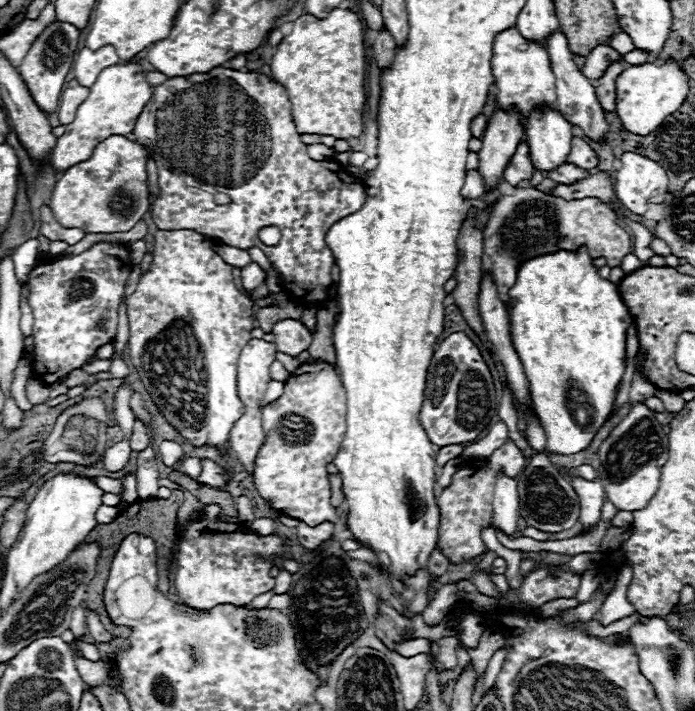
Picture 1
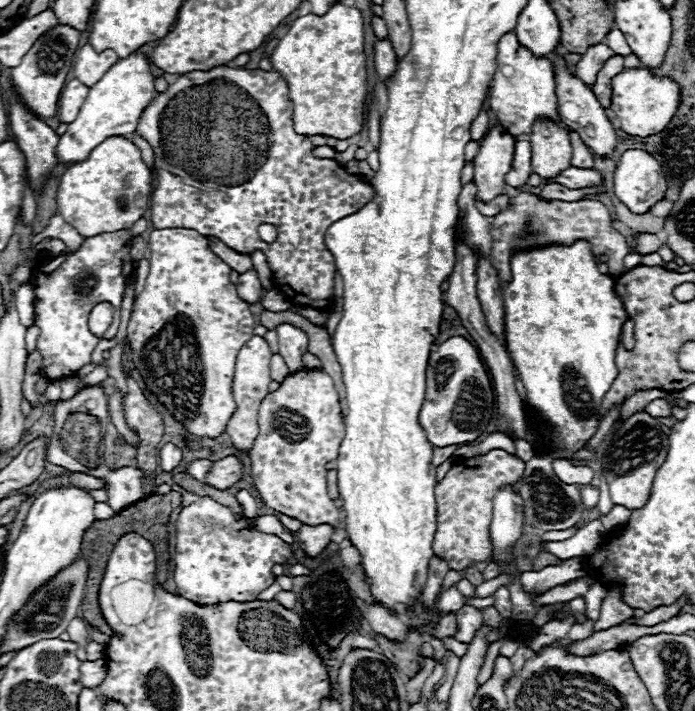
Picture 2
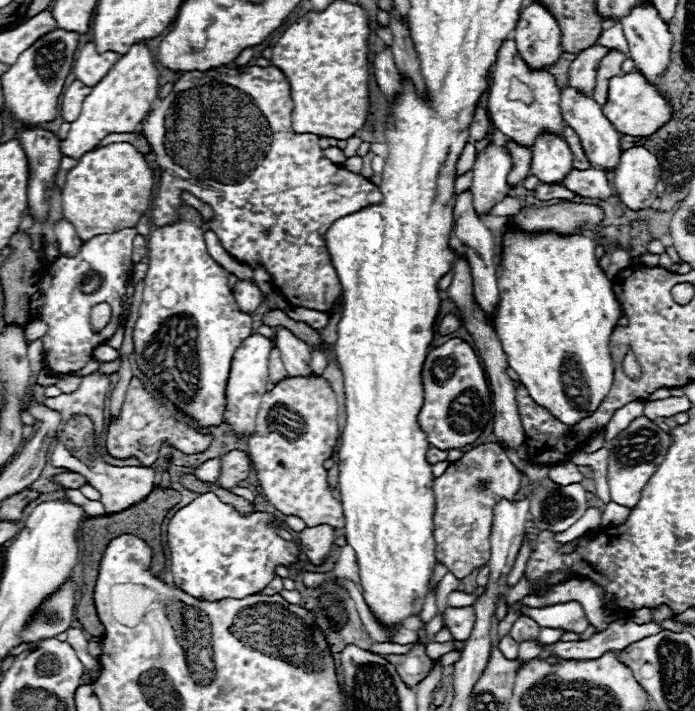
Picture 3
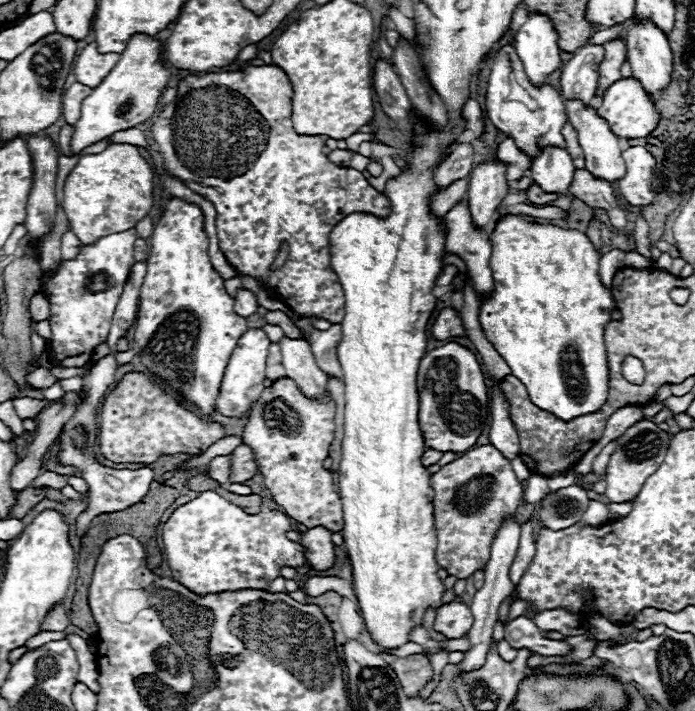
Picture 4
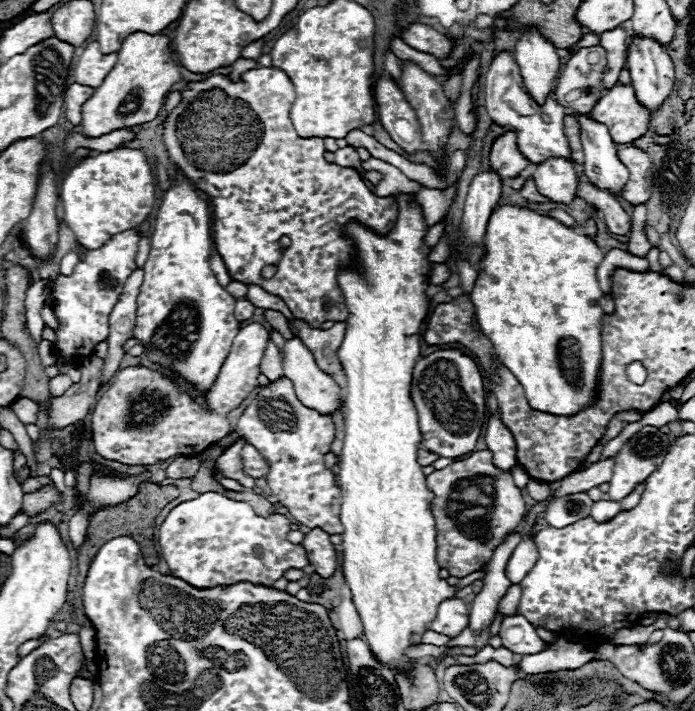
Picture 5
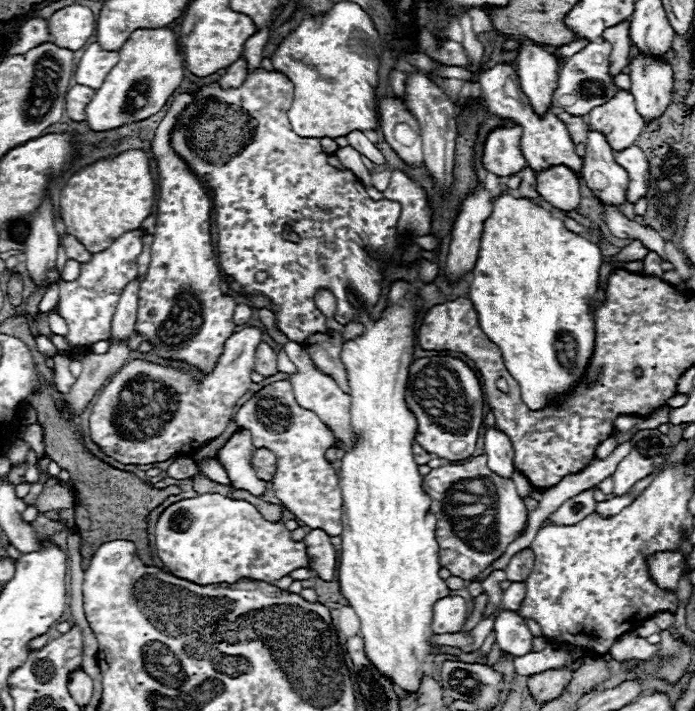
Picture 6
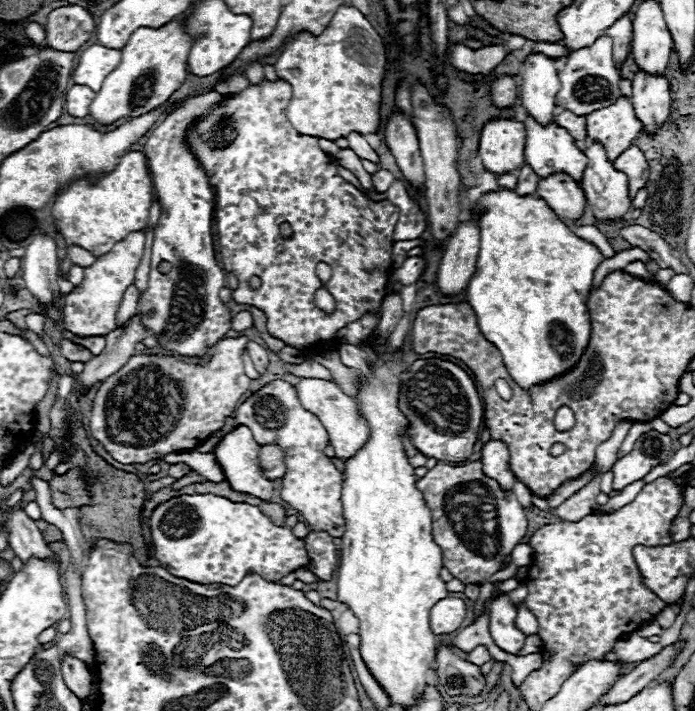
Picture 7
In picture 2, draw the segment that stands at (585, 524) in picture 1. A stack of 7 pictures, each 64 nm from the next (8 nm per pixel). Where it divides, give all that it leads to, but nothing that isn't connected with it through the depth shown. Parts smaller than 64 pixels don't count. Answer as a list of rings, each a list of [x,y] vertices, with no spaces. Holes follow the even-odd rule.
[[[582,484],[580,486],[580,492],[582,492],[582,504],[584,508],[592,510],[598,506],[598,498],[600,498],[600,490],[596,486],[590,486],[590,484]]]

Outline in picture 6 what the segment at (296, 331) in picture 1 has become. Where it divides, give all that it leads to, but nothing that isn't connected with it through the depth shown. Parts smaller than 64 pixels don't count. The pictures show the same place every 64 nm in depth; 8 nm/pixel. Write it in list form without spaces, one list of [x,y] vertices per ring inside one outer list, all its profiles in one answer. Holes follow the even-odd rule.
[[[288,340],[288,342],[284,344],[284,350],[286,350],[288,358],[292,360],[292,364],[296,366],[296,370],[298,370],[296,374],[288,374],[298,404],[302,404],[302,408],[308,408],[308,410],[316,412],[318,416],[322,416],[322,420],[326,420],[326,424],[330,424],[334,436],[336,436],[338,440],[342,440],[344,446],[352,444],[354,434],[352,434],[352,430],[350,430],[350,396],[348,396],[344,390],[340,390],[340,386],[334,382],[332,376],[322,374],[320,370],[316,370],[316,366],[314,366],[310,354],[308,354],[298,342]]]

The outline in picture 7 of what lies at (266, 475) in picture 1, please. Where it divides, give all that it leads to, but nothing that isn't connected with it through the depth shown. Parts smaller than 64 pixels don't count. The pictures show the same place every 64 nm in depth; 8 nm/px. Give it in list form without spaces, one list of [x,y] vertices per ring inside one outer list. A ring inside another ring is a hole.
[[[284,380],[266,384],[236,408],[234,418],[240,426],[248,426],[252,430],[252,436],[260,446],[276,444],[282,448],[286,472],[280,478],[278,486],[280,498],[304,518],[310,530],[324,530],[330,536],[340,538],[344,534],[344,516],[340,502],[342,472],[324,454],[324,448],[330,444],[326,428],[312,412],[300,406],[294,386]]]

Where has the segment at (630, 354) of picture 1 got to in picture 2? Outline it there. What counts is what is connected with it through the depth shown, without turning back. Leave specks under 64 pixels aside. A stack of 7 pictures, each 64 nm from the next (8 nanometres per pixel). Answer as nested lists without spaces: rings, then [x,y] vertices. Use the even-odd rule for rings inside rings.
[[[628,320],[622,327],[622,343],[626,350],[631,351],[635,345],[635,339],[633,337],[634,322]]]

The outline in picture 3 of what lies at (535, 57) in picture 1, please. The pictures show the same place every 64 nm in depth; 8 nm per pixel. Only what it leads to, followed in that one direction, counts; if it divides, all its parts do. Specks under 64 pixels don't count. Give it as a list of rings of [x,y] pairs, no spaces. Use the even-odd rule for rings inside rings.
[[[504,40],[498,56],[496,56],[496,64],[492,70],[492,82],[490,82],[490,96],[488,96],[488,114],[494,122],[494,126],[506,134],[508,138],[512,138],[518,144],[524,144],[528,148],[532,148],[536,136],[540,132],[562,132],[562,128],[566,128],[566,122],[560,116],[560,88],[556,86],[554,76],[548,70],[532,70],[524,58],[520,56],[516,42],[514,40]],[[514,84],[522,86],[524,92],[528,92],[532,96],[532,102],[524,102],[520,98],[510,98],[508,92],[514,88]]]

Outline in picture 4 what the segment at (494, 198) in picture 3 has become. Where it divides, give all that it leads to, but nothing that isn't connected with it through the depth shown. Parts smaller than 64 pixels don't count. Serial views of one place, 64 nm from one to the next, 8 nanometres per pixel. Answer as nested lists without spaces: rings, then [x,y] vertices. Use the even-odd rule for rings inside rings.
[[[496,156],[488,162],[480,162],[470,172],[470,186],[468,186],[468,200],[470,200],[470,214],[474,216],[474,224],[484,228],[492,214],[498,210],[500,202],[508,194],[508,180],[506,180],[506,164],[500,162]]]

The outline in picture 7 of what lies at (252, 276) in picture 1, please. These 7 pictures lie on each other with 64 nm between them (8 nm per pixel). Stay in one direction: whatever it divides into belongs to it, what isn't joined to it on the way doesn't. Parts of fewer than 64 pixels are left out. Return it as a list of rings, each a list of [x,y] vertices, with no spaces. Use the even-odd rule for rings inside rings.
[[[248,310],[238,312],[238,314],[234,316],[234,320],[232,320],[232,330],[236,330],[238,334],[246,332],[250,326],[252,326],[252,314],[250,314]]]

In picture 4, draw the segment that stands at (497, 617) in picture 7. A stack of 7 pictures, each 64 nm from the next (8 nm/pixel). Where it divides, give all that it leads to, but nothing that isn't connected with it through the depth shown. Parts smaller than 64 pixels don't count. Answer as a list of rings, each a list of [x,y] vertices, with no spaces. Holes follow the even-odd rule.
[[[518,616],[516,620],[508,622],[504,628],[504,638],[516,650],[530,648],[532,652],[542,656],[564,656],[572,652],[572,646],[568,646],[564,640],[542,638],[542,630],[528,616]]]

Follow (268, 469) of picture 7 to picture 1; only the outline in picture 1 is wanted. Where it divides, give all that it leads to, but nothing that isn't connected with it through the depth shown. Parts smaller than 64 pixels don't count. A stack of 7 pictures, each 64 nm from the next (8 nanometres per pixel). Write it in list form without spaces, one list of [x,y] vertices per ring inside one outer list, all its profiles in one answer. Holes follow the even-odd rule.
[[[202,458],[202,472],[194,480],[198,480],[198,484],[210,484],[214,488],[220,488],[228,480],[228,472],[224,468],[220,468],[216,462]]]

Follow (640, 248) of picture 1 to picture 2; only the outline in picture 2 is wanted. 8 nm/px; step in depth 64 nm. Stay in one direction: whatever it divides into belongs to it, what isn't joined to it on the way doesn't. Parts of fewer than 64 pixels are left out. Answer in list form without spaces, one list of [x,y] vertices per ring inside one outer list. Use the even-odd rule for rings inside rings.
[[[638,232],[638,236],[636,236],[636,252],[638,252],[640,256],[656,252],[656,250],[660,248],[660,244],[662,244],[662,242],[658,240],[658,236],[656,236],[656,234]]]

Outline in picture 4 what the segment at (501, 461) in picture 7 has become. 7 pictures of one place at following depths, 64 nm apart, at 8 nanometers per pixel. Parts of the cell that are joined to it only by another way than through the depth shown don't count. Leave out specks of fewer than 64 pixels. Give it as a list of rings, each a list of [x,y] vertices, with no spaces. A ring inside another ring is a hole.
[[[500,382],[492,386],[492,428],[490,442],[508,458],[516,458],[520,454],[520,436],[510,418],[510,404],[506,402],[504,392],[500,390]]]

